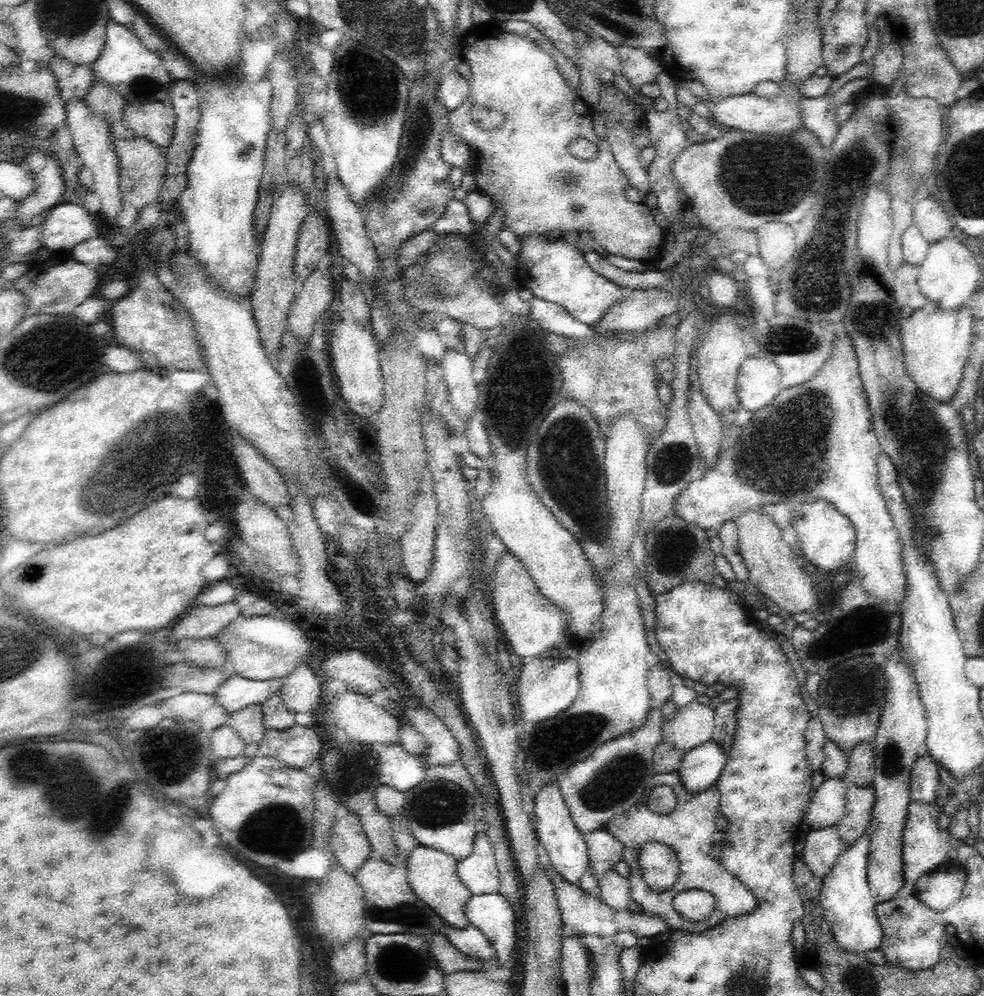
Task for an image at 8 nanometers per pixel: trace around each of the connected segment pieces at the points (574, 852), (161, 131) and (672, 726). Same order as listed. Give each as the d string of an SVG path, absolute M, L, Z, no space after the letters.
M550 782L550 784L542 786L542 790L538 794L534 794L534 798L536 798L534 818L536 818L536 836L538 836L538 842L548 852L554 870L566 882L572 882L572 884L578 886L580 878L584 876L584 872L588 868L588 860L590 858L586 858L586 838L574 826L572 814L570 814L568 806L566 806L566 800L564 800L564 794L562 794L558 782Z
M168 100L126 104L122 112L122 124L128 128L128 134L146 138L160 148L168 148L176 126L174 106Z
M692 700L688 706L666 718L662 726L662 742L672 744L684 754L710 742L716 728L714 714L716 712L710 706Z

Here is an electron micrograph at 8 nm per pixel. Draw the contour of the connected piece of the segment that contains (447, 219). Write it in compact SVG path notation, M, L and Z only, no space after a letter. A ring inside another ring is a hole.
M450 200L446 212L442 214L440 220L436 220L436 224L430 228L430 232L438 234L438 236L440 234L446 234L446 236L454 234L460 238L468 238L470 234L476 234L478 228L472 222L466 204L460 200Z

